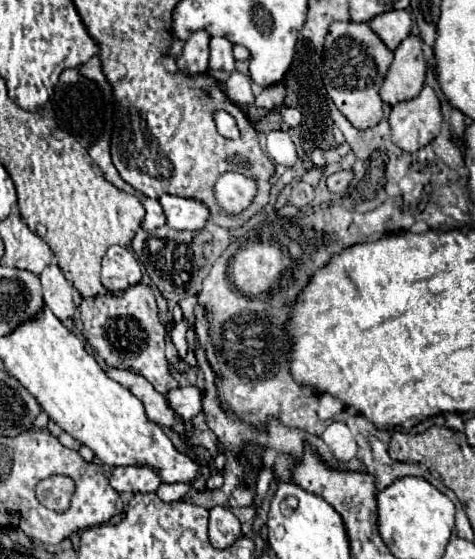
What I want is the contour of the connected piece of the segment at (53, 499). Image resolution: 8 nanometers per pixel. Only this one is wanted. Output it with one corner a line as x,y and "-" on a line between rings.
52,476
52,478
48,478
48,480
44,480
36,486
36,498
46,508
52,508
52,510
58,510
58,512
66,510
66,508
62,508
62,502
60,502
60,486
64,486
68,482
70,480
66,476

